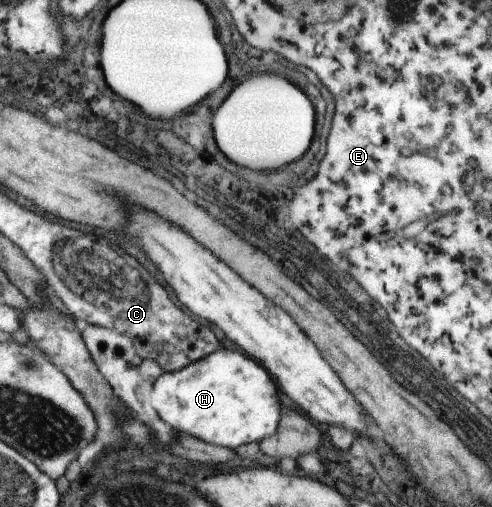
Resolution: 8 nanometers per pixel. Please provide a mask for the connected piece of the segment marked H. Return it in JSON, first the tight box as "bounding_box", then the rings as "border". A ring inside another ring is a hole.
{"bounding_box":[151,348,281,450],"border":[[[225,348],[212,352],[210,356],[205,356],[182,370],[163,372],[153,384],[151,403],[158,416],[171,426],[174,434],[186,432],[208,444],[226,446],[230,450],[252,442],[260,443],[267,436],[274,435],[281,423],[280,404],[272,378],[251,357]]]}

